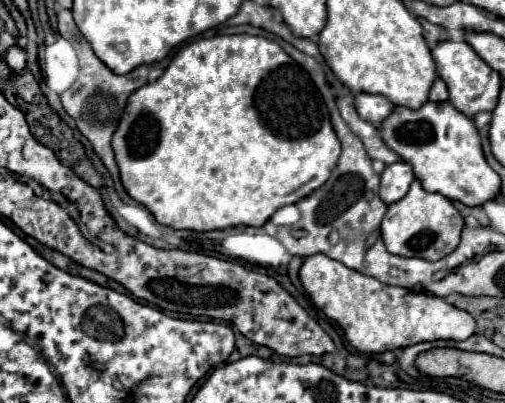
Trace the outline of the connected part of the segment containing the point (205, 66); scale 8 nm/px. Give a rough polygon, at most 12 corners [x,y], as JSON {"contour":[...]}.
{"contour":[[186,43],[112,135],[126,193],[196,233],[330,177],[310,75]]}

